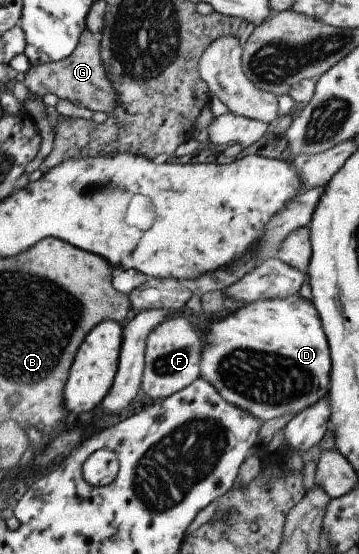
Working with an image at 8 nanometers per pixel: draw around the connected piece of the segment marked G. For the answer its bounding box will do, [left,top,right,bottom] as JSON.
[23,28,120,114]

